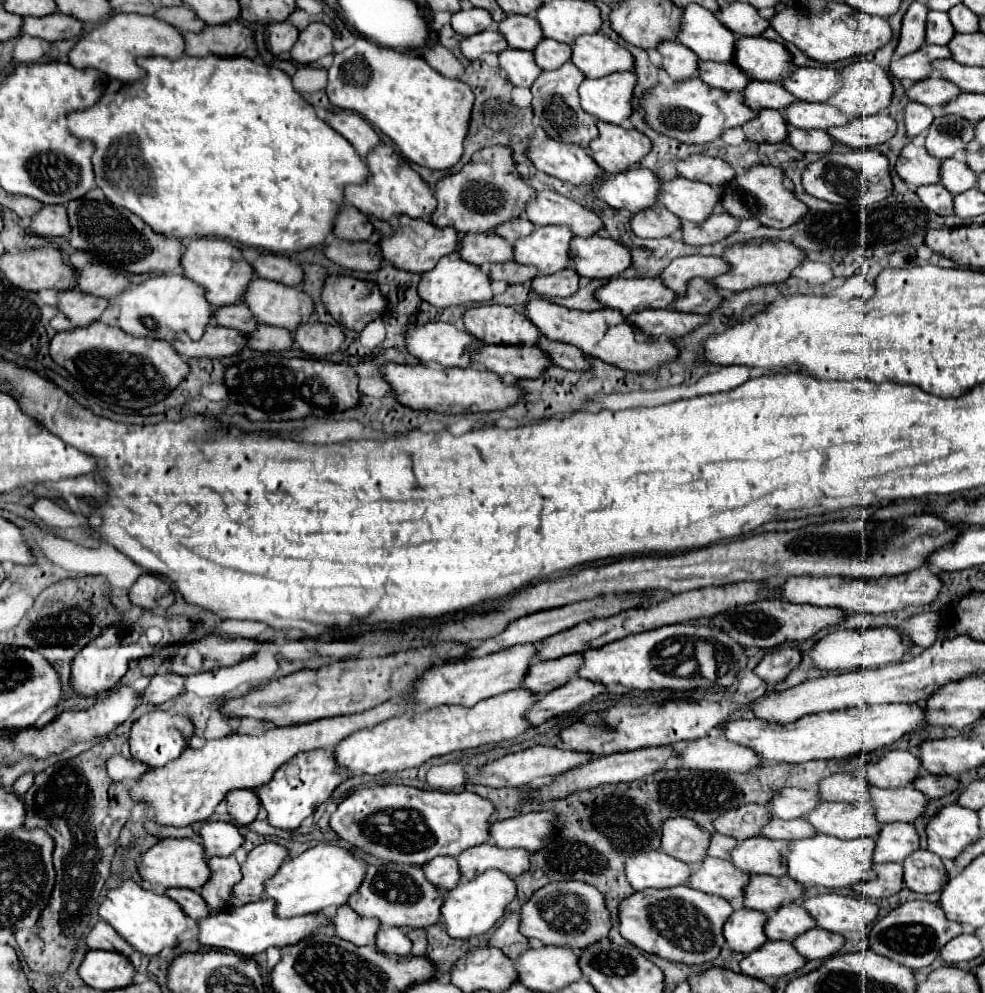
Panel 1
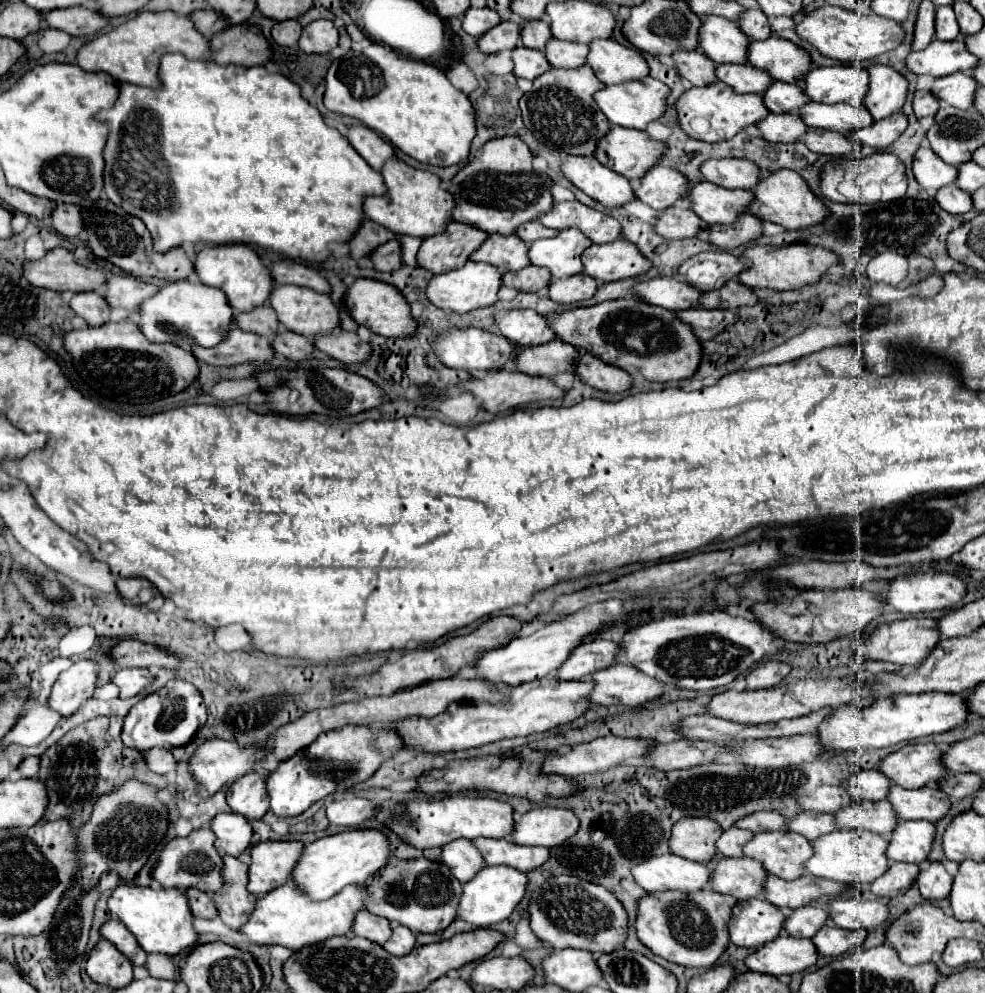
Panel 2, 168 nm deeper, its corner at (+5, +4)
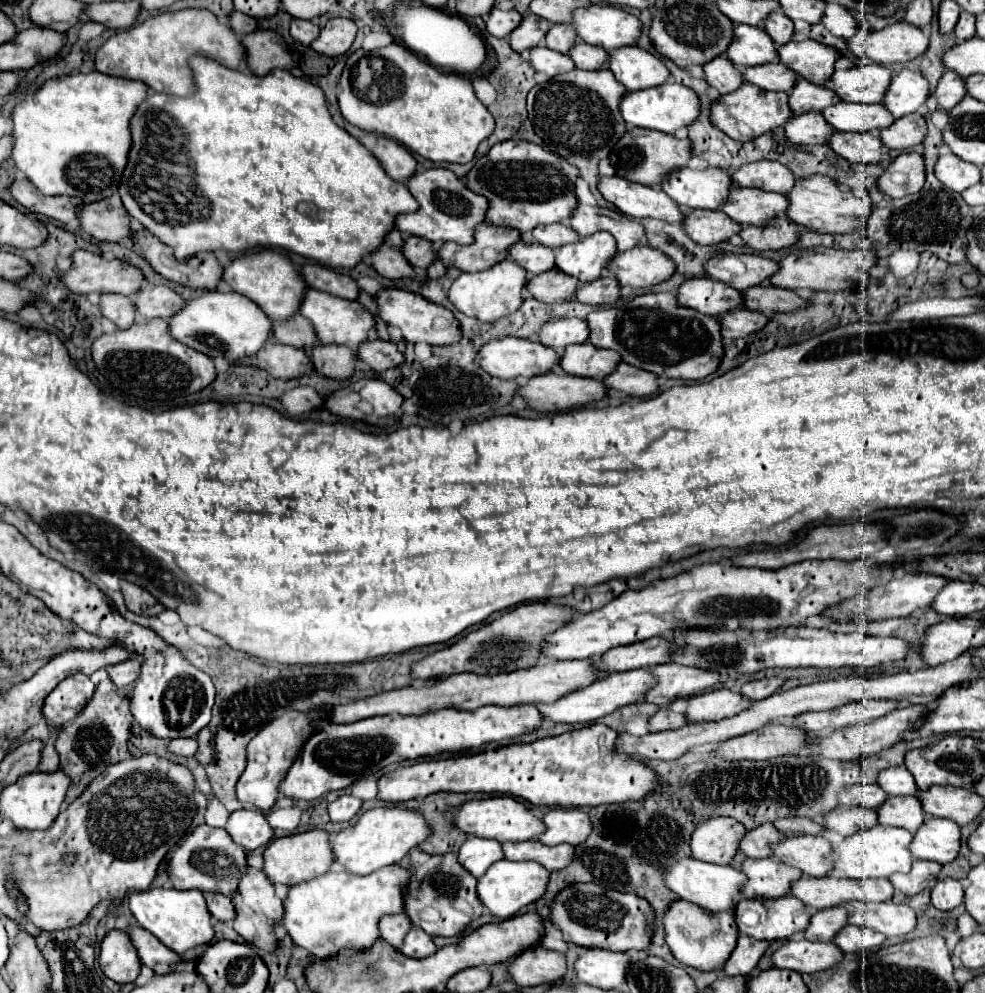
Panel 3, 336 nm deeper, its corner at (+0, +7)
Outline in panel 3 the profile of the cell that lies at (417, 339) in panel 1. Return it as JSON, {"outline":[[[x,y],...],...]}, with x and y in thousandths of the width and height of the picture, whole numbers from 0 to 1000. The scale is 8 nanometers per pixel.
{"outline":[[[509,339],[494,343],[492,347],[488,347],[482,364],[492,376],[507,382],[523,382],[523,380],[537,382],[541,378],[549,378],[565,372],[565,355],[559,349],[553,349],[547,343],[537,343],[527,339]]]}

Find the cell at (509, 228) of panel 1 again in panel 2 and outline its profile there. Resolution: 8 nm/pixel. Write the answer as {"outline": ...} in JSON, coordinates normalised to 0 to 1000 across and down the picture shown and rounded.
{"outline":[[[540,222],[536,226],[530,226],[526,232],[524,232],[524,238],[528,238],[534,246],[540,246],[542,242],[548,242],[548,240],[562,240],[566,232],[560,232],[560,230],[554,230],[550,228],[548,224]]]}

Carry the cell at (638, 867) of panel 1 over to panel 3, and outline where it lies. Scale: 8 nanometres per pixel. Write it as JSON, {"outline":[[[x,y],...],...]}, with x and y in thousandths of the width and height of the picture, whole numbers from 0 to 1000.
{"outline":[[[704,863],[683,869],[683,873],[679,873],[679,877],[675,877],[673,885],[675,885],[675,891],[683,899],[687,899],[691,905],[708,909],[710,913],[714,913],[718,917],[736,917],[736,915],[744,913],[744,905],[750,899],[750,893],[756,889],[756,881],[752,877],[744,875],[742,871],[724,871],[724,869],[708,867]]]}

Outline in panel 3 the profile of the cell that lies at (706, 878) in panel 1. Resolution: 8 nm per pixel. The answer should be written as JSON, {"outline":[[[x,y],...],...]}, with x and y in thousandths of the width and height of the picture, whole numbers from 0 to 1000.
{"outline":[[[785,863],[779,865],[756,865],[752,869],[752,877],[758,887],[752,891],[752,901],[756,905],[787,905],[801,899],[805,887],[813,883],[813,877],[799,873]]]}

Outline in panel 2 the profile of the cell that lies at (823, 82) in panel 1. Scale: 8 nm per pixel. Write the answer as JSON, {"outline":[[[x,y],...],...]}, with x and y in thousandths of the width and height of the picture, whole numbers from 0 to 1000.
{"outline":[[[877,66],[824,68],[816,77],[816,93],[826,103],[875,105],[881,93],[881,70]]]}

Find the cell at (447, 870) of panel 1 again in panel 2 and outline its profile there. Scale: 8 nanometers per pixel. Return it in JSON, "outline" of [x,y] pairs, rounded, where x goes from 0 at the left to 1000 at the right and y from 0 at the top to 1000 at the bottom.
{"outline":[[[467,844],[467,846],[457,848],[455,852],[451,852],[447,866],[457,872],[459,880],[467,888],[479,886],[483,882],[483,876],[487,876],[487,874],[493,872],[487,856],[475,844]]]}

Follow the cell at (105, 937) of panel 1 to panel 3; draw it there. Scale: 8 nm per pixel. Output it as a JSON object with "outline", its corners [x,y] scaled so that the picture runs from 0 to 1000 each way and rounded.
{"outline":[[[133,932],[129,936],[129,942],[133,944],[133,950],[135,950],[135,954],[141,960],[143,970],[149,972],[149,974],[153,974],[159,982],[172,980],[172,972],[184,968],[184,964],[180,960],[172,958],[165,950],[161,950],[161,946],[157,946],[157,942],[153,942],[145,934]]]}

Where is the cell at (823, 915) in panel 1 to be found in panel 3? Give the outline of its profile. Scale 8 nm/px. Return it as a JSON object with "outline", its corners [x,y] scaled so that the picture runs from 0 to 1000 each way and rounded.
{"outline":[[[864,907],[860,915],[864,930],[894,938],[901,944],[919,942],[929,934],[929,917],[919,909],[880,909],[876,915],[876,909]]]}

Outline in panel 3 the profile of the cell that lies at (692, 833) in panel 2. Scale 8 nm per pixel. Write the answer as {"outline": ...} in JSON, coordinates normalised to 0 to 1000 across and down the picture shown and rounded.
{"outline":[[[724,823],[712,827],[702,841],[702,857],[710,867],[728,871],[742,869],[748,859],[750,845],[756,841],[756,833],[742,823]]]}

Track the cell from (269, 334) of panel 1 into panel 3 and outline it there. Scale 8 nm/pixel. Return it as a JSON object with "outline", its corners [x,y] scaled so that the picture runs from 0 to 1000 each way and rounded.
{"outline":[[[318,347],[316,349],[316,366],[318,372],[338,380],[338,382],[350,382],[354,380],[360,370],[358,370],[358,362],[360,362],[360,353],[356,349],[350,347]]]}

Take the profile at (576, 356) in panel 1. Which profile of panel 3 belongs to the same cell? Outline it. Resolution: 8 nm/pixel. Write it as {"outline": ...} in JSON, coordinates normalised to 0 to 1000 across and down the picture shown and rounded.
{"outline":[[[628,366],[624,374],[612,382],[616,392],[630,394],[635,398],[655,400],[667,394],[667,380],[659,374],[651,374],[647,370],[639,370],[637,366]]]}

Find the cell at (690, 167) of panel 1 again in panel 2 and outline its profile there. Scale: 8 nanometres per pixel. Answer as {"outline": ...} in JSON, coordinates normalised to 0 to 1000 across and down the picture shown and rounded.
{"outline":[[[735,159],[735,161],[719,161],[713,165],[713,177],[735,189],[755,189],[765,191],[774,181],[772,169],[753,159]]]}

